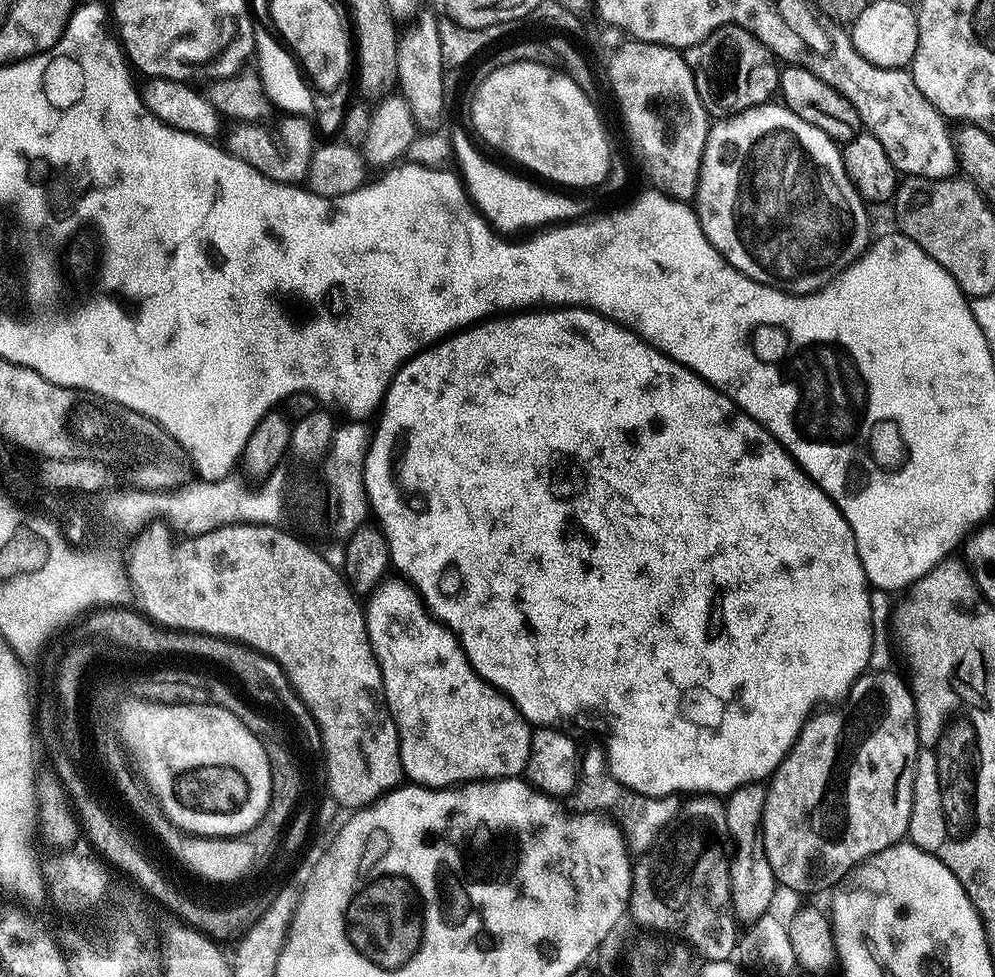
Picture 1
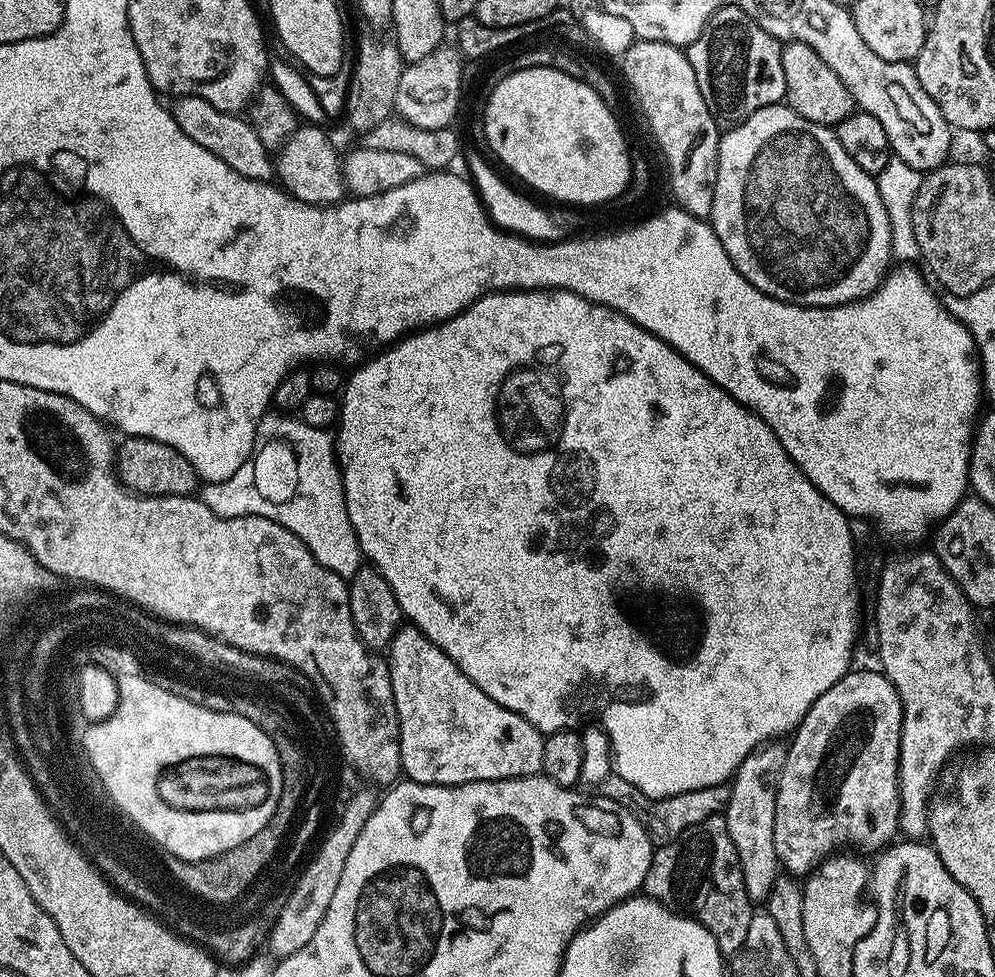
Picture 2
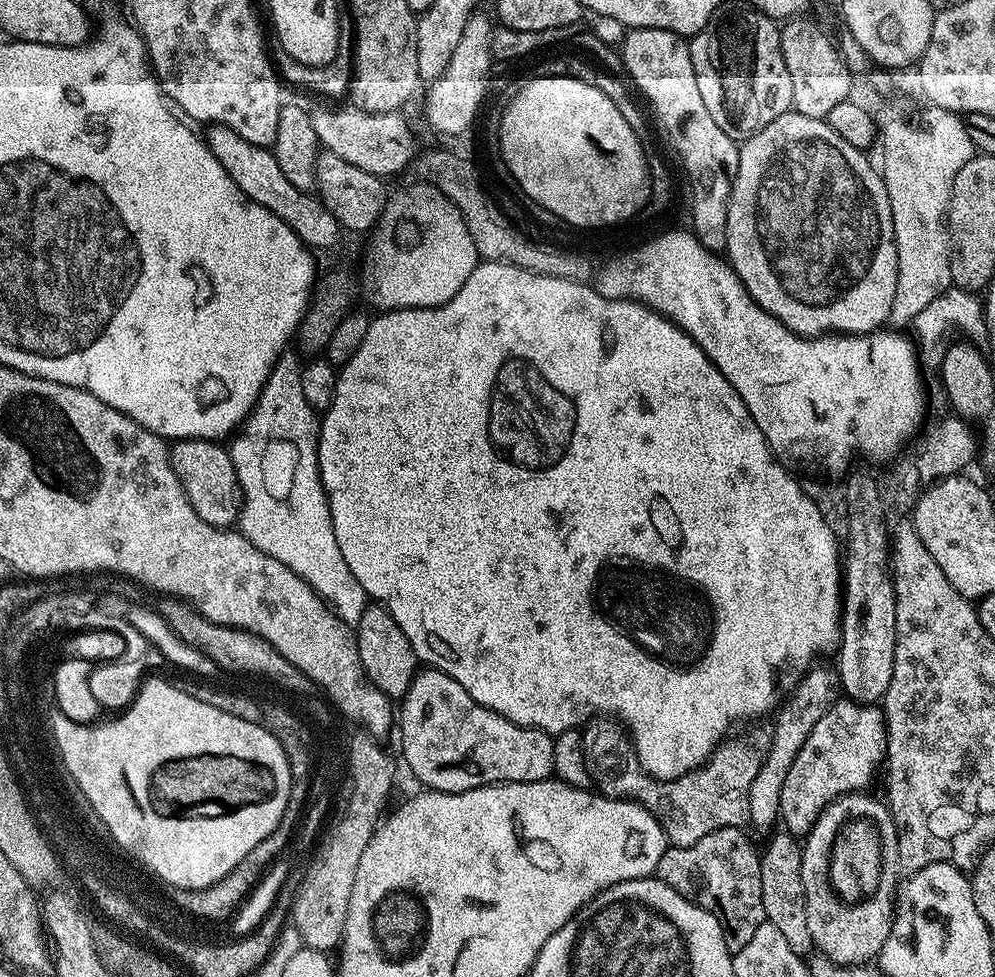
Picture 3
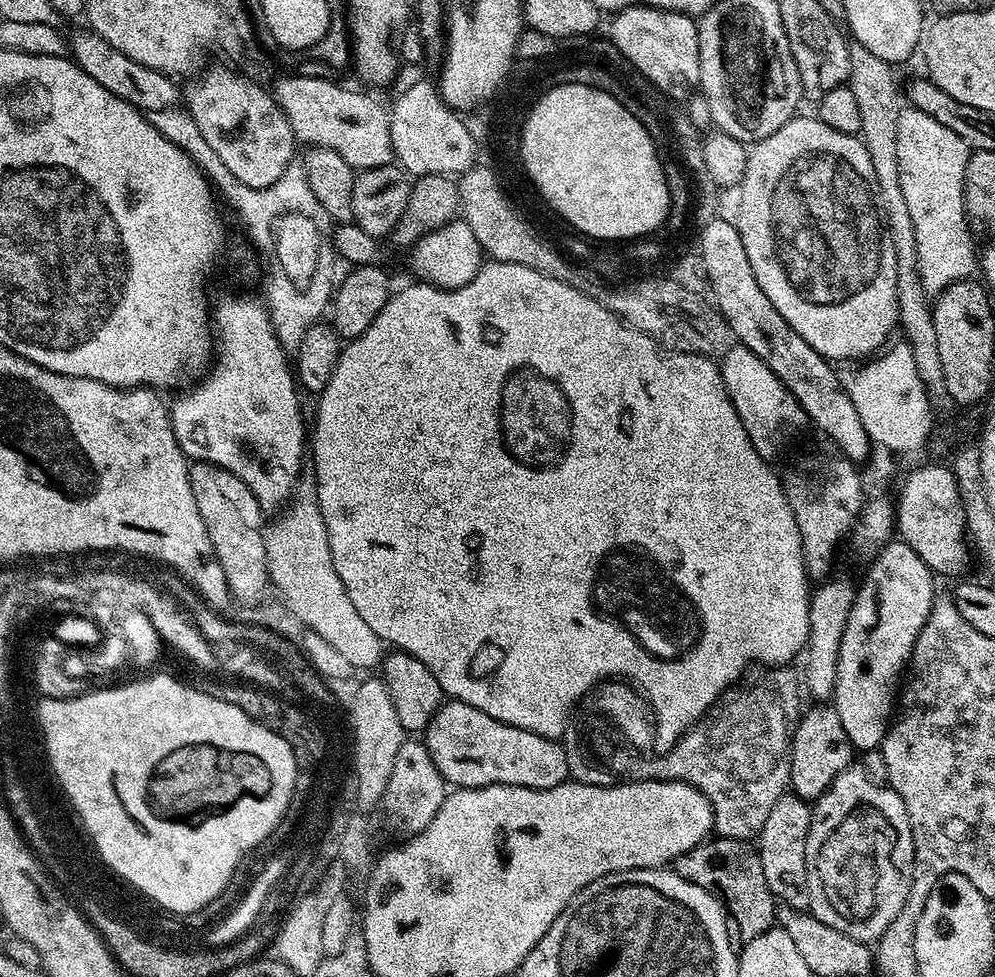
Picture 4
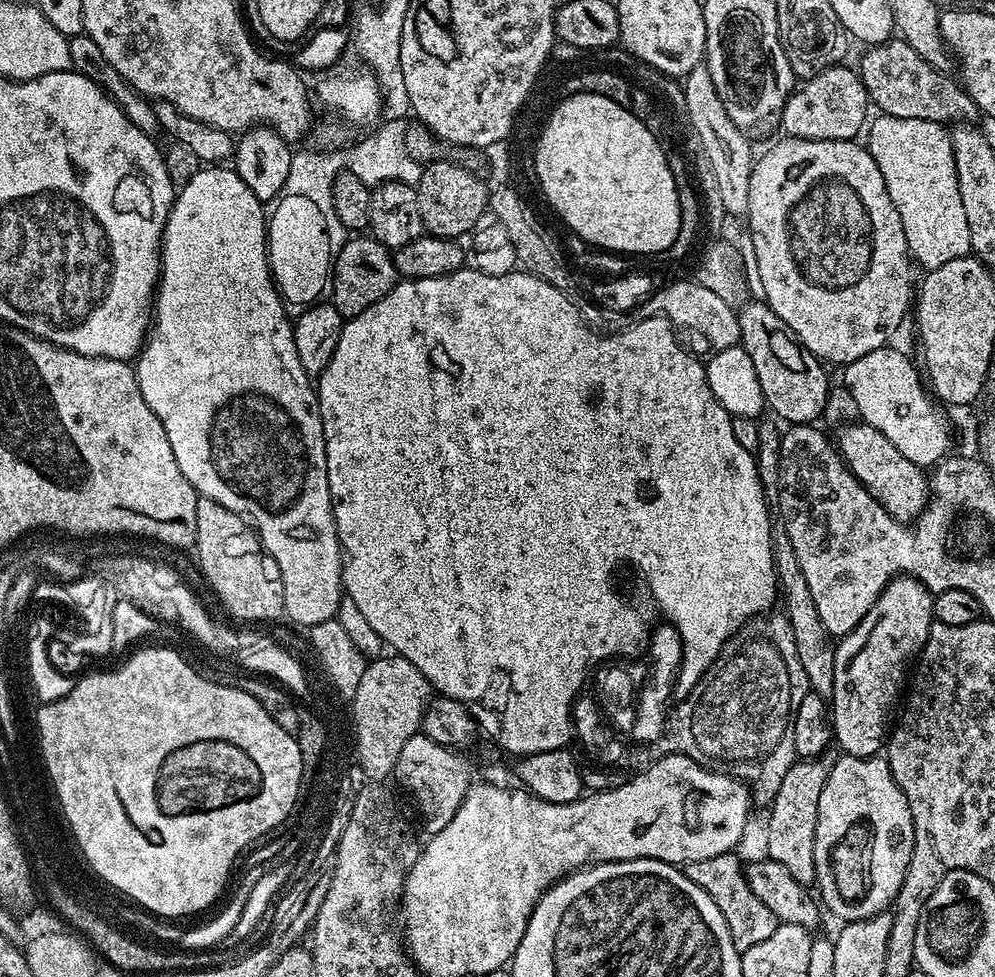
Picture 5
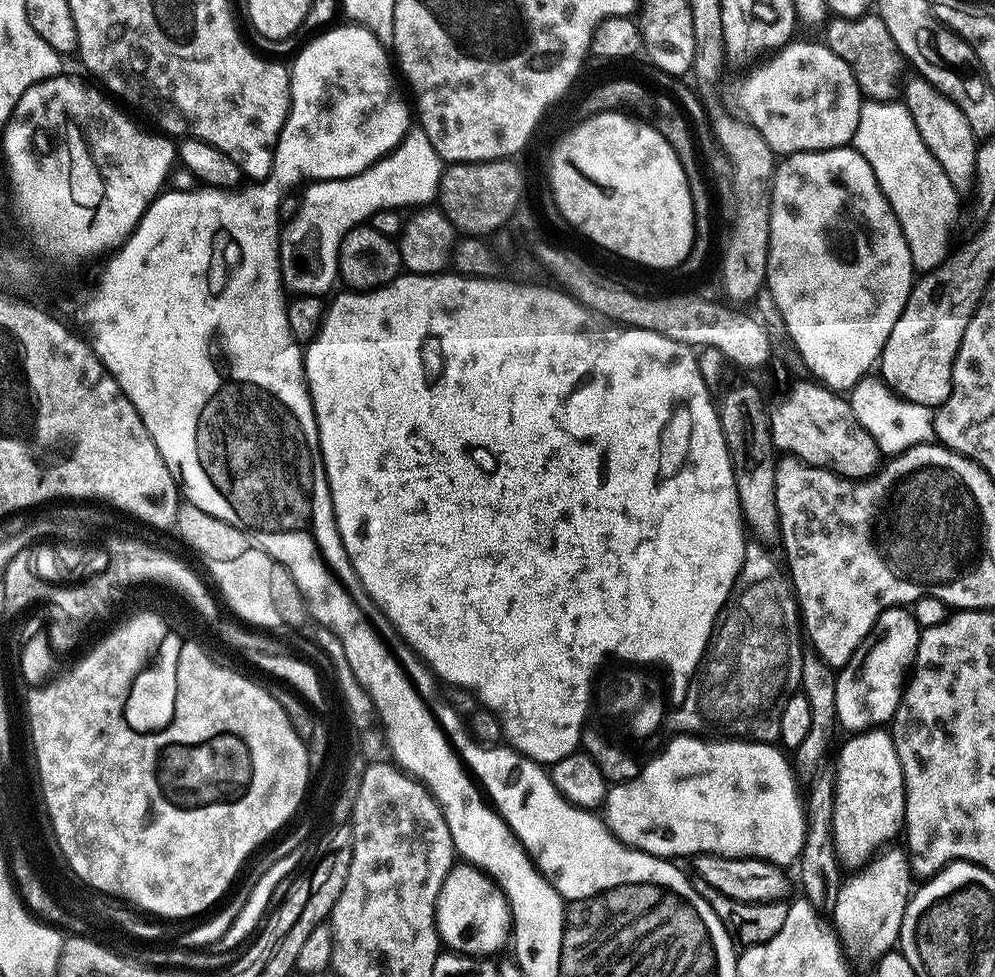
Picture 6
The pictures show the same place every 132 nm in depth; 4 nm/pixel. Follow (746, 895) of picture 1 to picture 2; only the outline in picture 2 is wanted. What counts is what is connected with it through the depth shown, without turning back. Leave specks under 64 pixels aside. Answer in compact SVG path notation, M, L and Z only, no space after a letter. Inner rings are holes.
M780 742L761 744L738 766L730 782L728 804L723 818L730 830L730 838L738 850L746 892L753 902L767 901L776 877L781 875L780 859L774 850L774 810L776 791L782 778L782 766L786 766L787 747Z

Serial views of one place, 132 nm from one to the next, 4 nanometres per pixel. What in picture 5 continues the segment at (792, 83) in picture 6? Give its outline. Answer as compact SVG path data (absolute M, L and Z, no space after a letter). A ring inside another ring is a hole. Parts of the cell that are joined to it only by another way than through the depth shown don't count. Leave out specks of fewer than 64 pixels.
M844 67L827 68L817 76L807 77L793 91L788 97L783 114L780 115L780 128L785 137L855 141L859 137L856 135L865 131L866 121L869 119L868 108L870 109L868 91L859 75L853 69L851 72Z

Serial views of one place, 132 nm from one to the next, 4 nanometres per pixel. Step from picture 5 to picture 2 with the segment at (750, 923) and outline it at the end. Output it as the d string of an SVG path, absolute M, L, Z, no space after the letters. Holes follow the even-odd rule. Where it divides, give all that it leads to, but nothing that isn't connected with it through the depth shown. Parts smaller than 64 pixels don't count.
M723 815L706 818L698 822L698 826L690 826L690 830L677 840L659 845L652 853L642 892L659 904L679 910L706 926L706 930L714 934L720 953L726 958L735 957L736 951L746 942L754 915L754 902L746 892L738 850L730 838Z

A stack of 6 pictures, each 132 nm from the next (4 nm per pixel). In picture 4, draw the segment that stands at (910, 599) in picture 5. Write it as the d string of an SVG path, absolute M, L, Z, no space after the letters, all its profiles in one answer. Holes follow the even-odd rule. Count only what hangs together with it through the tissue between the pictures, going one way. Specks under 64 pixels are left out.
M893 538L884 545L875 555L871 557L872 565L868 568L868 573L864 576L864 581L859 581L856 597L854 598L854 606L850 610L850 618L846 622L846 634L842 634L842 642L840 643L840 653L838 654L838 682L836 683L836 695L834 697L834 707L838 718L842 722L842 730L846 730L848 741L851 742L853 749L864 752L879 749L880 744L884 740L884 735L888 732L888 726L894 719L894 709L898 704L898 689L902 684L902 677L905 675L906 669L909 667L912 659L912 651L918 642L918 634L922 630L922 626L926 626L926 618L932 609L932 601L938 594L934 579L934 573L931 568L926 566L926 562L922 562L922 558L918 558L918 554L914 554L914 550L910 550L910 546L899 538Z

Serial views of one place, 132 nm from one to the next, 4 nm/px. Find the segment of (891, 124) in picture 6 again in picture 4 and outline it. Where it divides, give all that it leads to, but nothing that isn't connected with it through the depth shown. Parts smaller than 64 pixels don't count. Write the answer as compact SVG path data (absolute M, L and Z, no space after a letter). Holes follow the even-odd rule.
M908 106L898 118L898 174L902 195L906 197L906 207L914 224L914 242L918 250L918 274L925 292L935 298L954 282L967 280L977 271L978 248L972 245L973 229L968 215L964 212L964 179L970 149L954 130L946 130L942 122L934 122L930 114Z

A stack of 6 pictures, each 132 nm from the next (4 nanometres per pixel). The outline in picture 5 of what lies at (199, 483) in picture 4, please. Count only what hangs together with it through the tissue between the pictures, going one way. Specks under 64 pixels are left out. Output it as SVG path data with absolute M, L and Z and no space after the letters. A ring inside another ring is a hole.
M205 496L196 501L195 552L209 589L213 593L216 591L217 598L230 615L240 620L276 620L284 616L282 574L278 574L278 562L260 547L260 538L247 520Z

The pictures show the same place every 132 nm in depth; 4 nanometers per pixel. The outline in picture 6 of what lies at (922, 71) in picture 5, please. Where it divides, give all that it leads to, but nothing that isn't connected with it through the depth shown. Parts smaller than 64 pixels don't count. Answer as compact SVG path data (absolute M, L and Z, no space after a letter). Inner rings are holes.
M836 16L827 21L823 32L823 43L834 50L834 54L838 54L838 58L842 58L846 66L850 66L861 93L867 99L895 101L901 95L906 61L898 46L894 46L894 38L890 38L890 30L886 30L886 22L882 22L880 16Z

